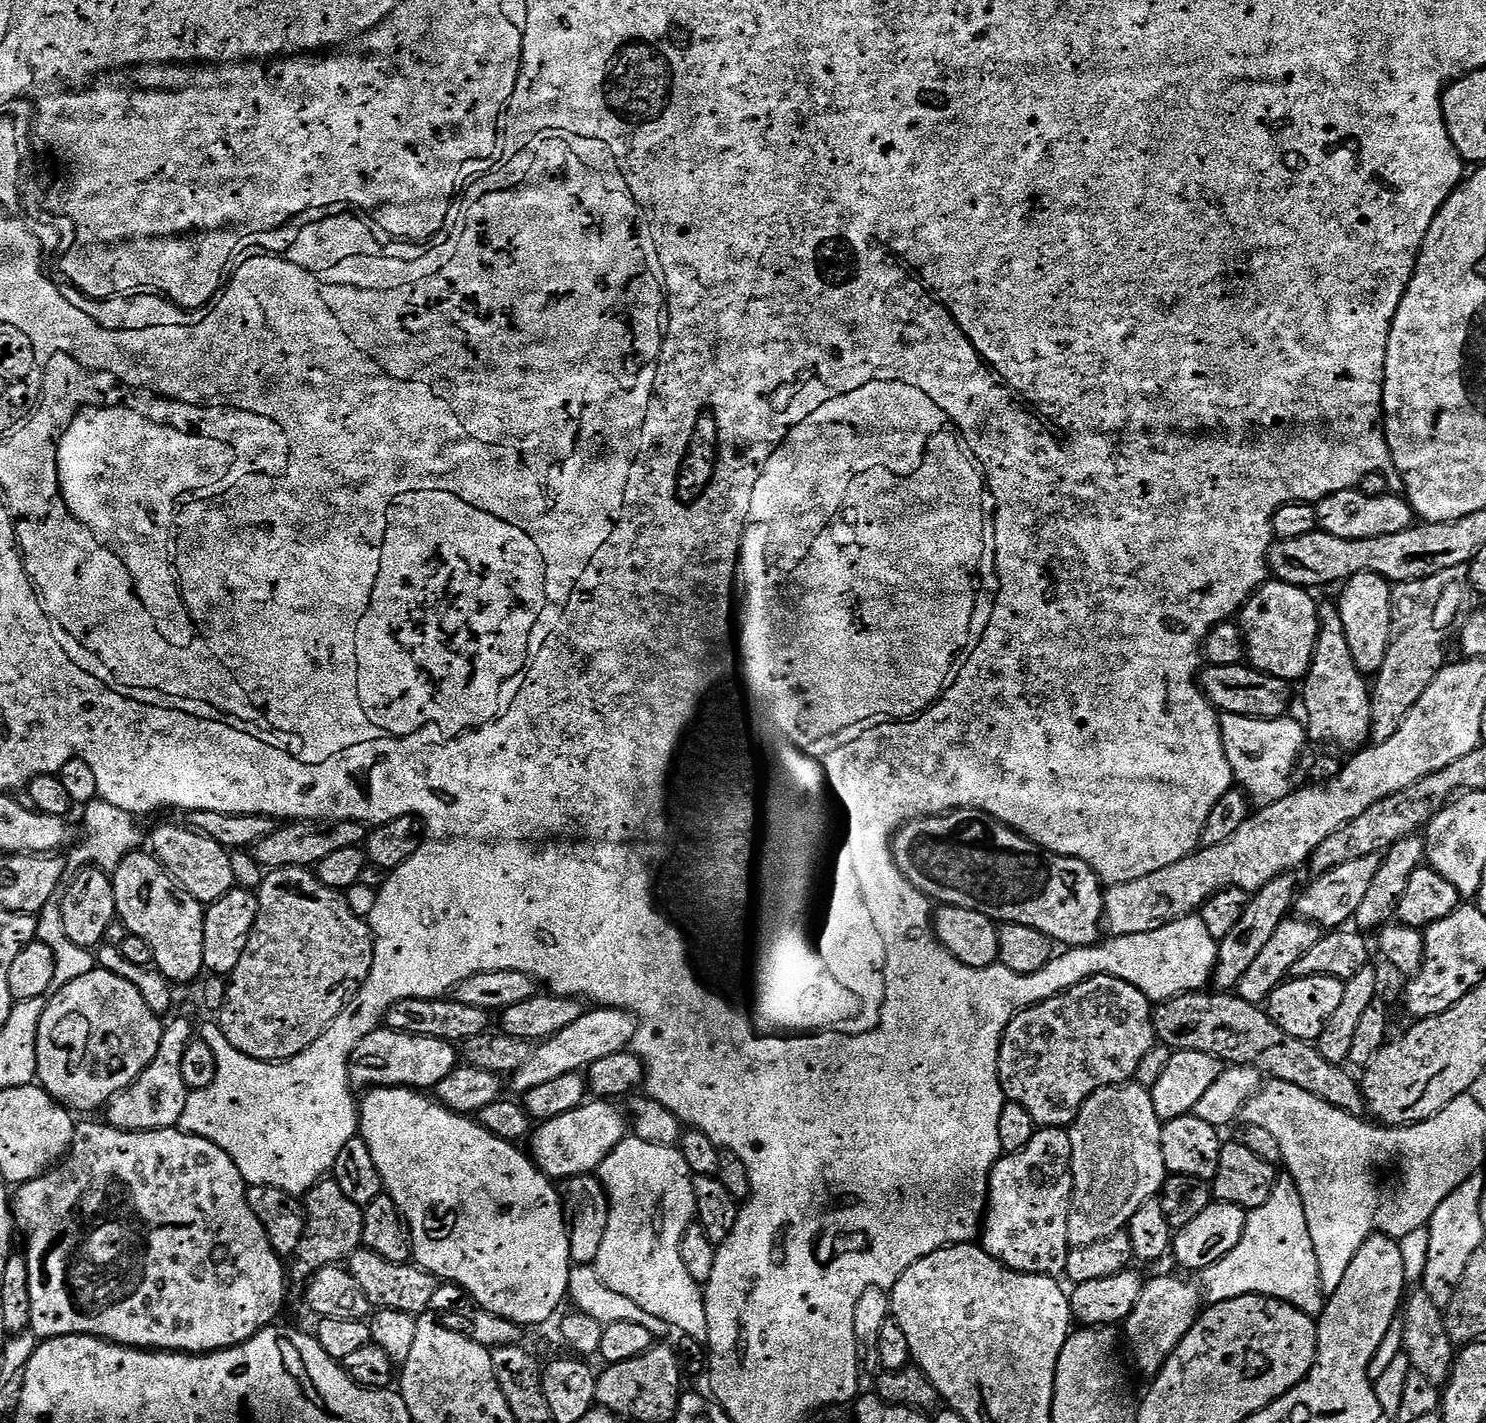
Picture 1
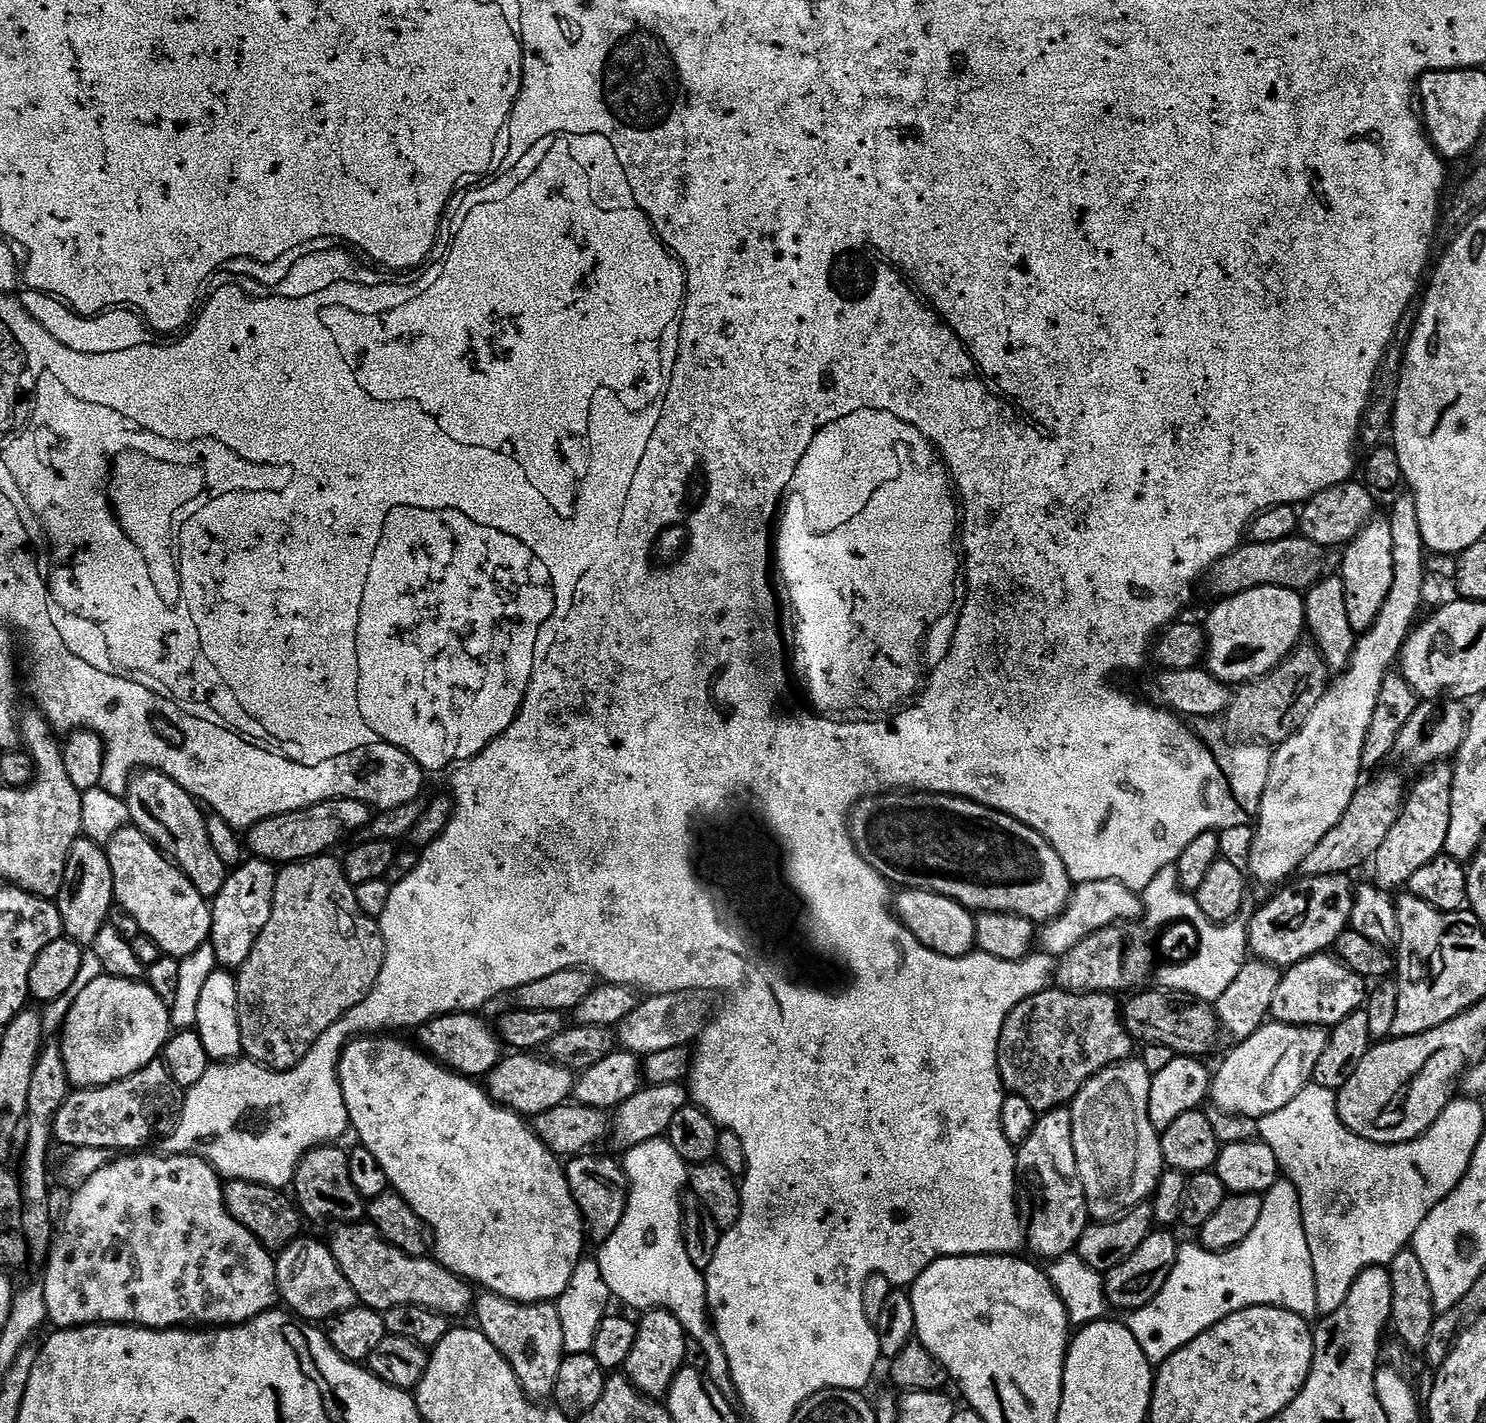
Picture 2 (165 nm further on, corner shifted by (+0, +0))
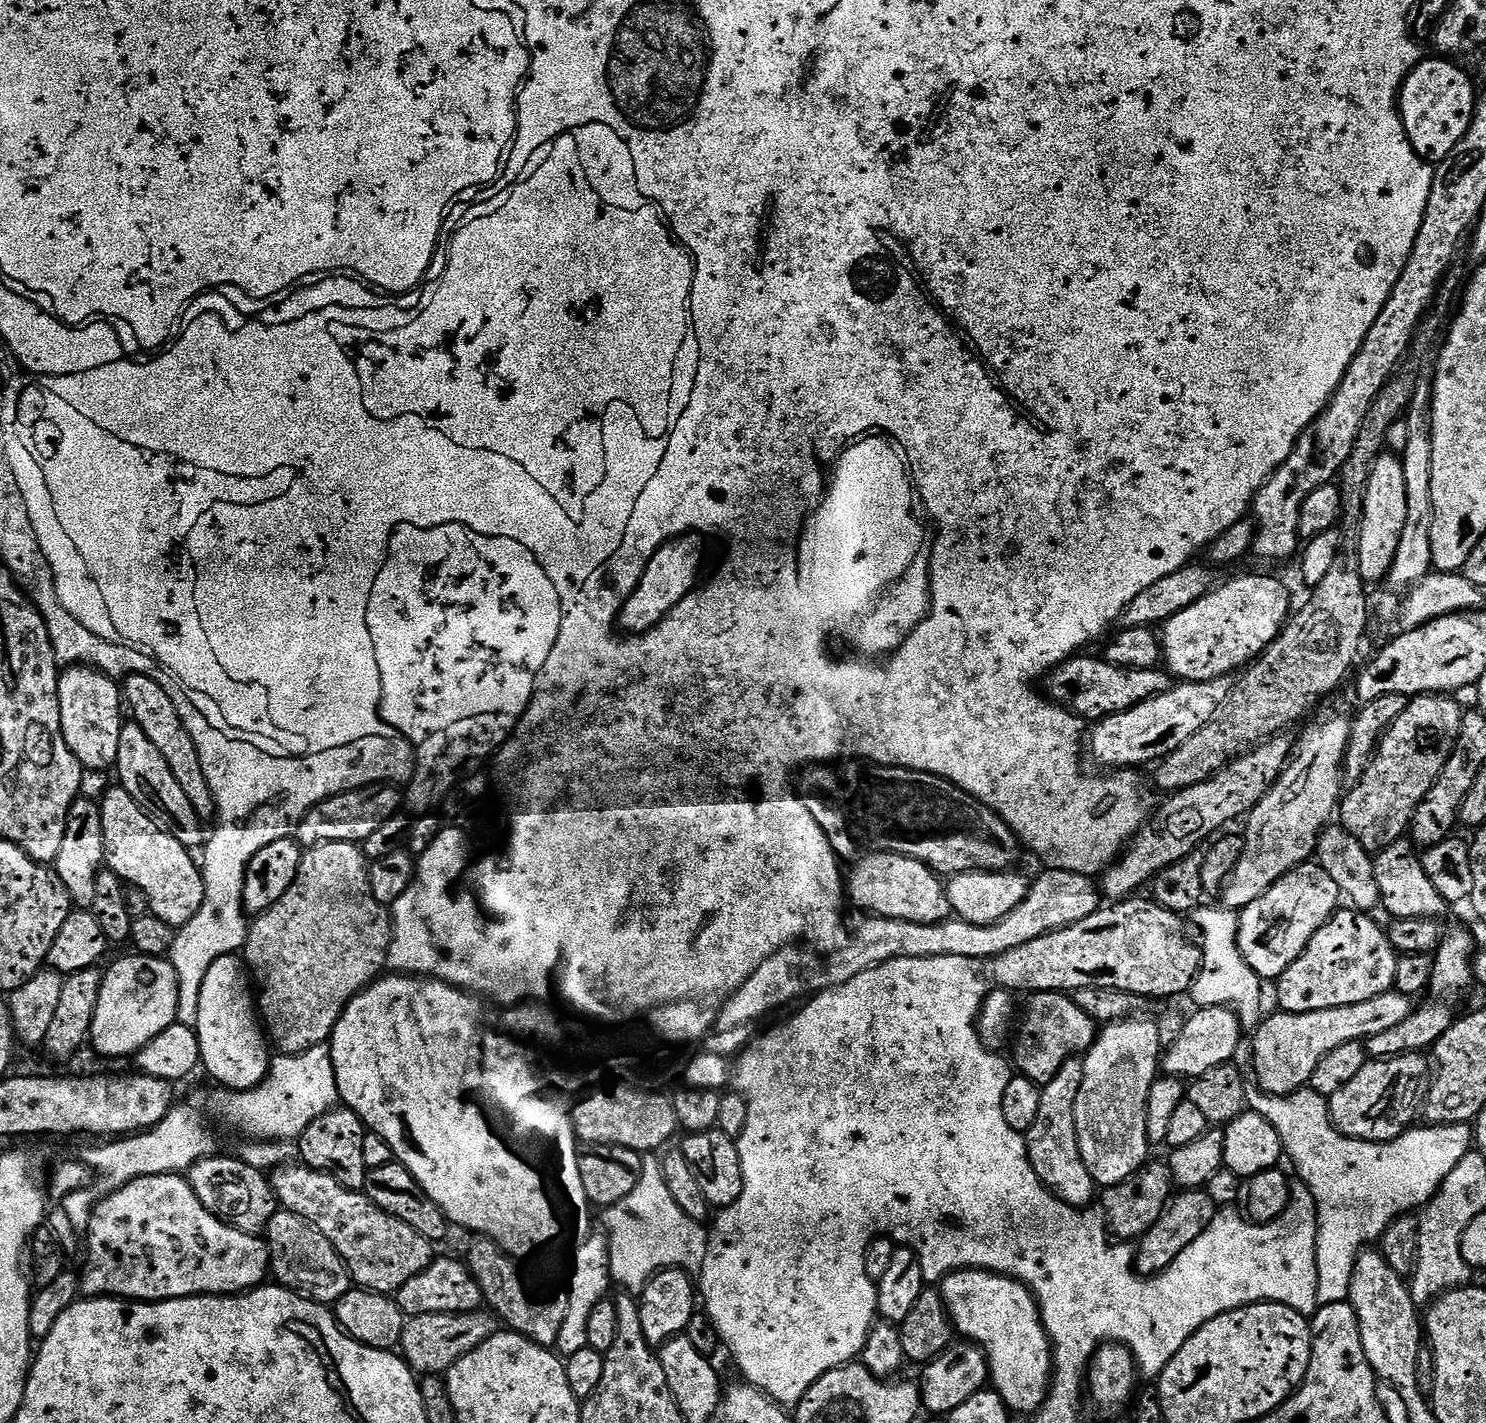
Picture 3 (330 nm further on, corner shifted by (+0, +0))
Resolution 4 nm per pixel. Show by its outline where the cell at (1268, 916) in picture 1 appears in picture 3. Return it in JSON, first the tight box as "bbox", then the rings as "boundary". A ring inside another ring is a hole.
{"bbox":[1338,694,1464,853],"boundary":[[[1448,694],[1411,697],[1402,714],[1399,714],[1384,732],[1378,751],[1372,758],[1369,768],[1362,774],[1359,783],[1353,783],[1348,788],[1349,792],[1347,789],[1346,795],[1339,805],[1338,816],[1343,827],[1348,830],[1350,835],[1356,836],[1358,842],[1368,853],[1380,852],[1403,837],[1400,835],[1407,830],[1412,815],[1415,812],[1417,815],[1421,811],[1430,786],[1434,786],[1434,782],[1442,774],[1444,762],[1450,758],[1456,740],[1460,737],[1460,723],[1464,717],[1462,708],[1459,708],[1452,700],[1455,699]]]}

